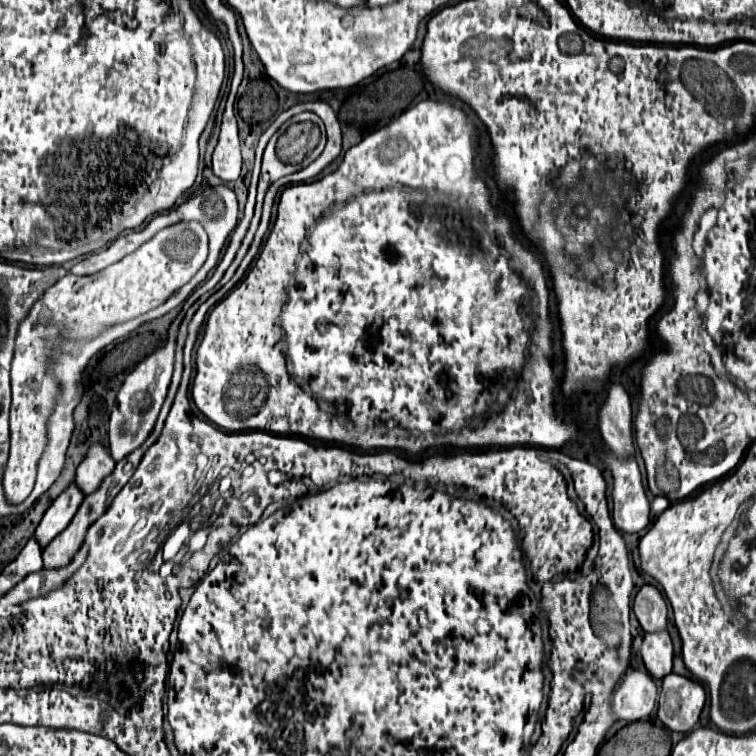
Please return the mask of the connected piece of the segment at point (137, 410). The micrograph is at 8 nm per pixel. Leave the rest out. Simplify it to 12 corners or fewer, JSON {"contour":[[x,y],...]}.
{"contour":[[174,340],[122,382],[110,454],[136,450],[154,428],[174,364]]}

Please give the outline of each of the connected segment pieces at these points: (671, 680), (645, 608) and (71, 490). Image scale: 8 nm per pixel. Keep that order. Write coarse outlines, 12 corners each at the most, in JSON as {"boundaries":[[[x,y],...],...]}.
{"boundaries":[[[672,672],[662,678],[658,718],[686,734],[698,722],[706,692]],[[644,584],[632,602],[640,626],[664,630],[668,606],[660,590]],[[72,482],[36,528],[44,548],[74,518],[84,494]]]}

